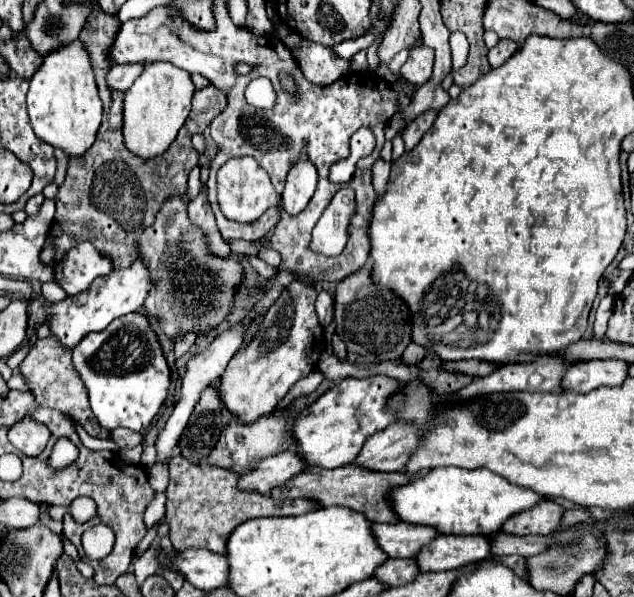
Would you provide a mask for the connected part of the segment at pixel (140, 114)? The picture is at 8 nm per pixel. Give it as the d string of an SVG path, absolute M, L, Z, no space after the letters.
M147 63L145 71L125 91L123 137L127 149L143 159L163 153L173 143L191 111L193 91L195 85L191 83L187 71L175 67L173 63Z

